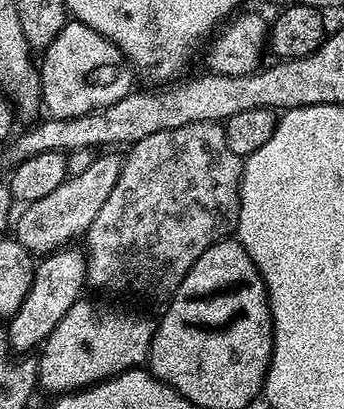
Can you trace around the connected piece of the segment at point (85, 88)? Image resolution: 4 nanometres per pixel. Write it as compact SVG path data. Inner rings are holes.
M76 20L66 21L59 36L51 40L49 47L40 55L39 69L43 110L51 118L74 118L90 114L92 110L102 110L115 104L115 100L123 100L123 96L127 96L134 89L135 70L125 53L115 44L111 44L111 40L95 32L95 28Z

